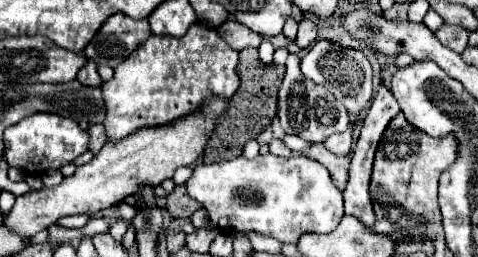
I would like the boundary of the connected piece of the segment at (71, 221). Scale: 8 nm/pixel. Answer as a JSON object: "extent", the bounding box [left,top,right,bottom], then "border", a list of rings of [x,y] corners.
{"extent":[57,214,91,228],"border":[[[87,214],[76,215],[76,216],[67,216],[61,218],[57,221],[57,225],[66,227],[66,228],[81,228],[87,224],[91,216]]]}

